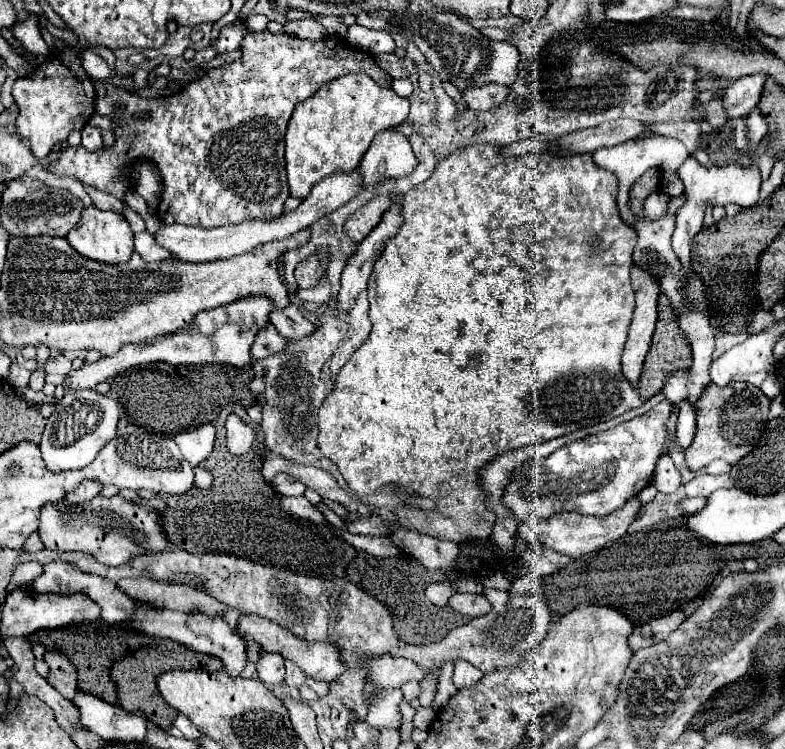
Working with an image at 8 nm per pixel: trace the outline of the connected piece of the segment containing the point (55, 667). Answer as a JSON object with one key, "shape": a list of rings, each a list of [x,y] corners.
{"shape":[[[47,649],[43,655],[49,665],[47,683],[53,685],[65,699],[73,699],[77,693],[77,667],[67,659],[65,653]]]}

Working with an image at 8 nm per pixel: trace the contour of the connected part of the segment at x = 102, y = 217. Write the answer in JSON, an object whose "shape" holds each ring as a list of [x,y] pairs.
{"shape":[[[95,207],[85,209],[81,221],[69,231],[67,235],[69,245],[83,257],[105,263],[105,265],[119,265],[131,259],[135,247],[133,247],[133,231],[127,223],[127,219],[113,211],[99,211]]]}

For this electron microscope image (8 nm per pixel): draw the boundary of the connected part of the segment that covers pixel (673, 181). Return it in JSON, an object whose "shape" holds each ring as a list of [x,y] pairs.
{"shape":[[[665,171],[665,173],[661,175],[661,187],[663,187],[663,191],[665,191],[667,195],[671,195],[671,197],[683,195],[683,183],[681,183],[677,171]]]}

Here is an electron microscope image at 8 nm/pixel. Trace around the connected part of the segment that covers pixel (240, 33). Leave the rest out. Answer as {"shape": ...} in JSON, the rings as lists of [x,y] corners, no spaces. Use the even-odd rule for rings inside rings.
{"shape":[[[239,23],[239,25],[227,25],[219,39],[213,43],[213,47],[223,53],[223,51],[235,51],[239,45],[241,45],[241,39],[247,35],[247,27],[245,23]]]}

